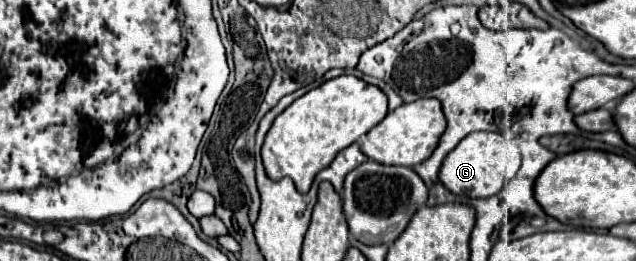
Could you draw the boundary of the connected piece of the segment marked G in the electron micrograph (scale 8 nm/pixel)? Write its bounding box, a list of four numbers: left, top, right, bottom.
[439,131,523,197]

